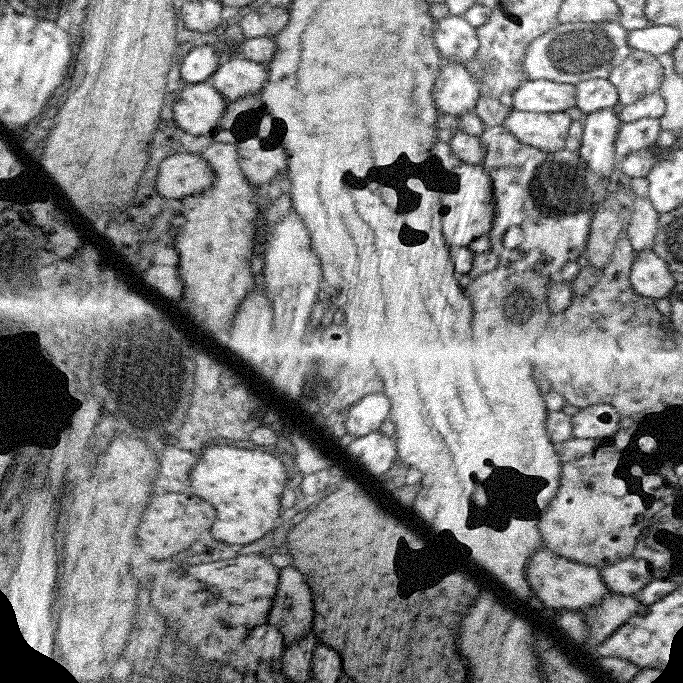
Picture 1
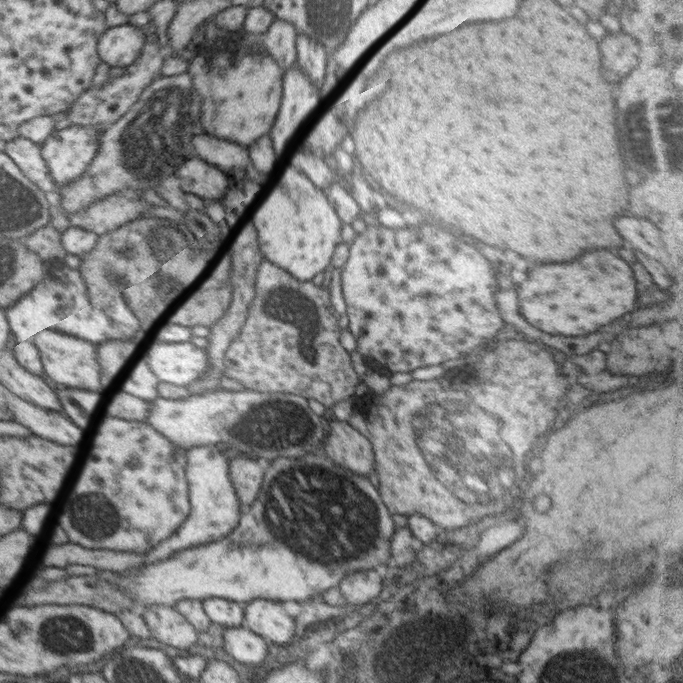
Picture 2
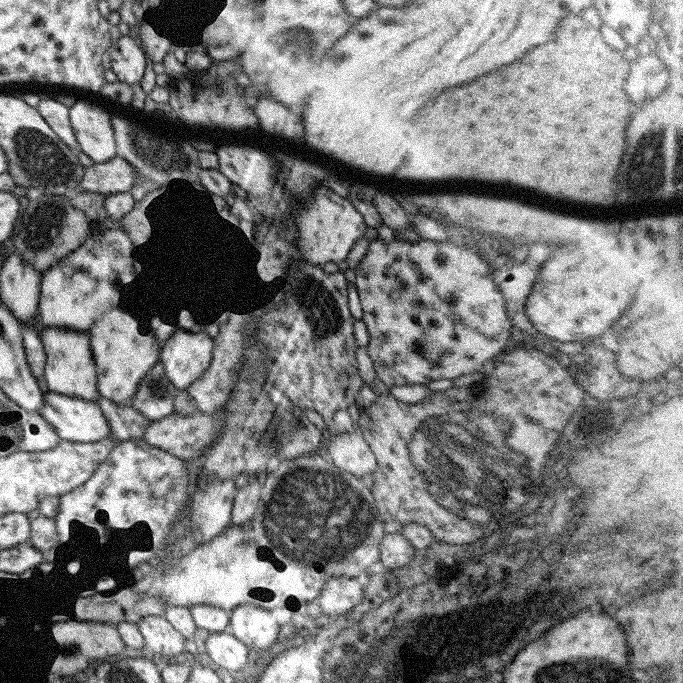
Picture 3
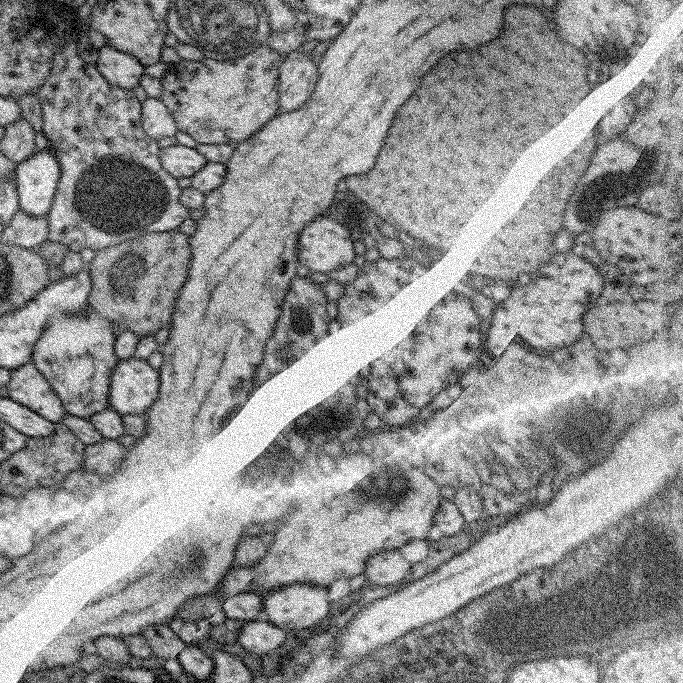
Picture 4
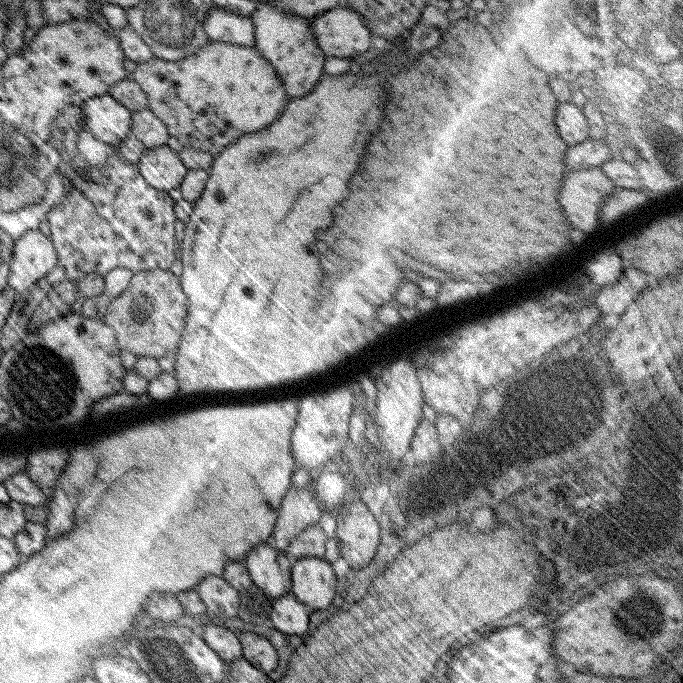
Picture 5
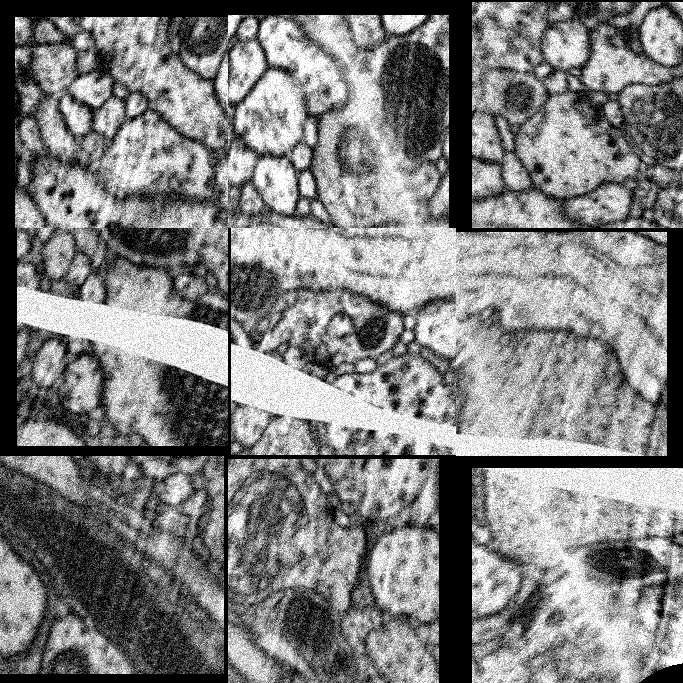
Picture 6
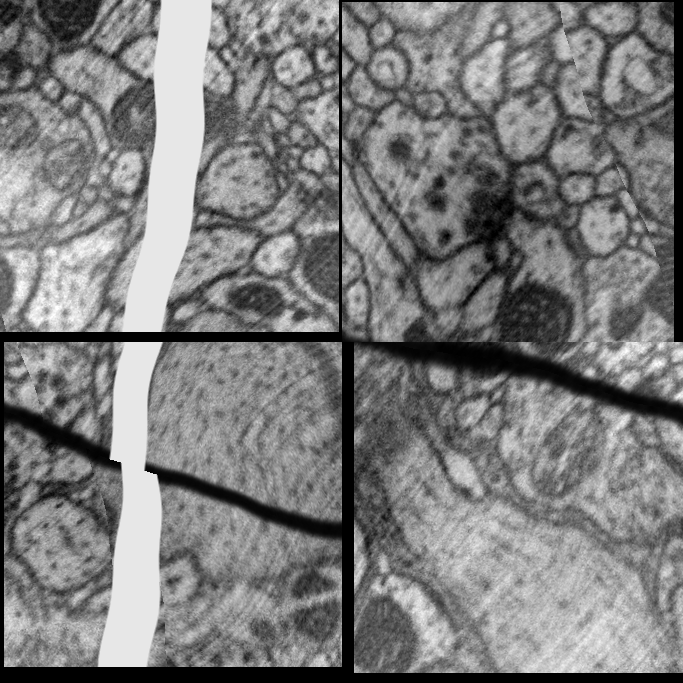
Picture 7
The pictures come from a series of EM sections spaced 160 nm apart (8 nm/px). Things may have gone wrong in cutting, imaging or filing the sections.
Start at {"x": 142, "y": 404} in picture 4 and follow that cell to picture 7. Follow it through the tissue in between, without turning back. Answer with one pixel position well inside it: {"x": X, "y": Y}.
{"x": 603, "y": 227}

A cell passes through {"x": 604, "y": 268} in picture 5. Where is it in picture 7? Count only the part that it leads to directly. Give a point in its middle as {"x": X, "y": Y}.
{"x": 66, "y": 548}

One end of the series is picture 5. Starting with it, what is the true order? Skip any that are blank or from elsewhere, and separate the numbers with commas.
5, 1, 4, 6, 3, 2, 7

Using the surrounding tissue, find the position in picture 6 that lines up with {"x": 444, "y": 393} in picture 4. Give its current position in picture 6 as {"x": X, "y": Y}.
{"x": 335, "y": 483}

